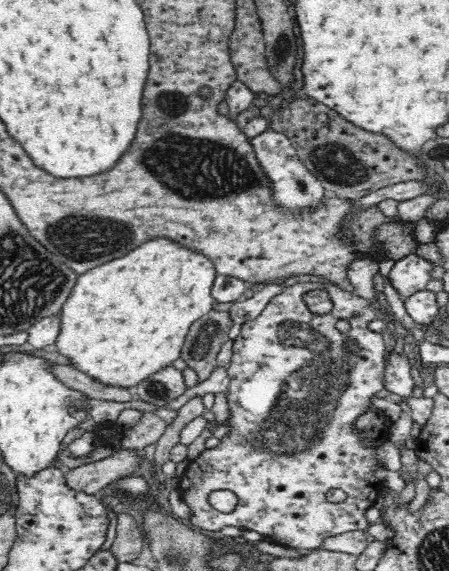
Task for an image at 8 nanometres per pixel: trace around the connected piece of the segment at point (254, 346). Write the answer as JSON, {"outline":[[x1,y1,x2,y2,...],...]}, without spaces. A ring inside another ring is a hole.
{"outline":[[309,282,284,287,254,320,242,325,240,334,233,340,232,358,226,368,230,378,227,396,230,408,256,414,256,424,266,426,234,426,232,433,217,448,205,449,188,464,178,487,182,500,190,510,186,519,188,525,215,531,223,526,245,526,256,530,268,541,304,553,320,548,327,536,364,531,370,526,364,513,383,496,380,486,384,485,372,475,375,449,362,447,352,424,372,406,370,397,384,388,382,374,386,362,386,344,379,332,368,328,376,315,365,298,354,291,330,285,328,289,333,302,332,312,316,315,308,310,302,300,303,294,310,287,313,285],[354,312,359,312,359,317,352,317],[340,320,348,322,349,329,346,332,336,327],[347,338,356,339,360,345,358,354,343,349,343,340],[331,488,343,490,346,499,338,504,329,503,326,493],[215,490,229,490,236,495,238,502,232,512,219,512,212,508,208,496]]}

